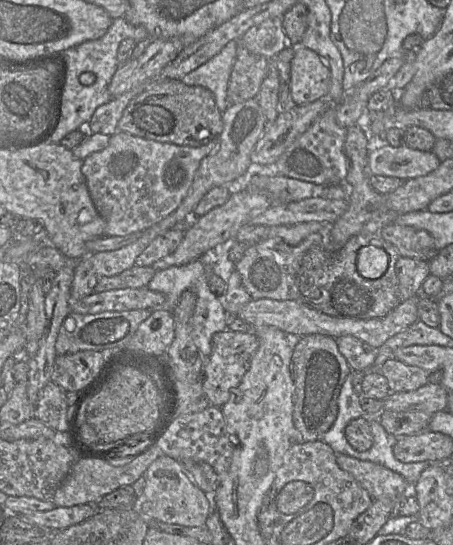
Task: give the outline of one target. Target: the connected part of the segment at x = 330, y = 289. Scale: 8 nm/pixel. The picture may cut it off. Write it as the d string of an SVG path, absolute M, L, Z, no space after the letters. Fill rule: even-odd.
M380 233L354 236L338 251L312 246L303 256L297 271L302 300L327 315L339 318L370 319L384 316L401 302L396 274L399 257L396 247L384 240ZM368 246L382 248L389 257L387 271L376 280L363 278L356 267L360 250Z

